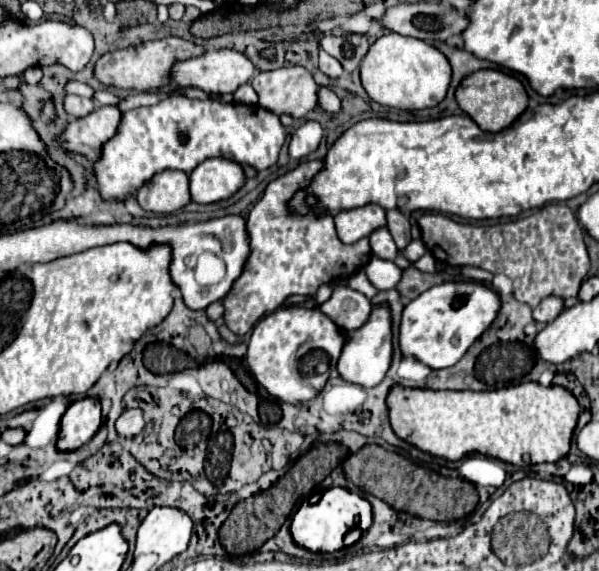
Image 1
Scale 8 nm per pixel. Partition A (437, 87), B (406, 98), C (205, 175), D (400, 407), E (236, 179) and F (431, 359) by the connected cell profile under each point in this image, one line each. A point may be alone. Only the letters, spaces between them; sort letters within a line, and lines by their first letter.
A B
C E
D
F

